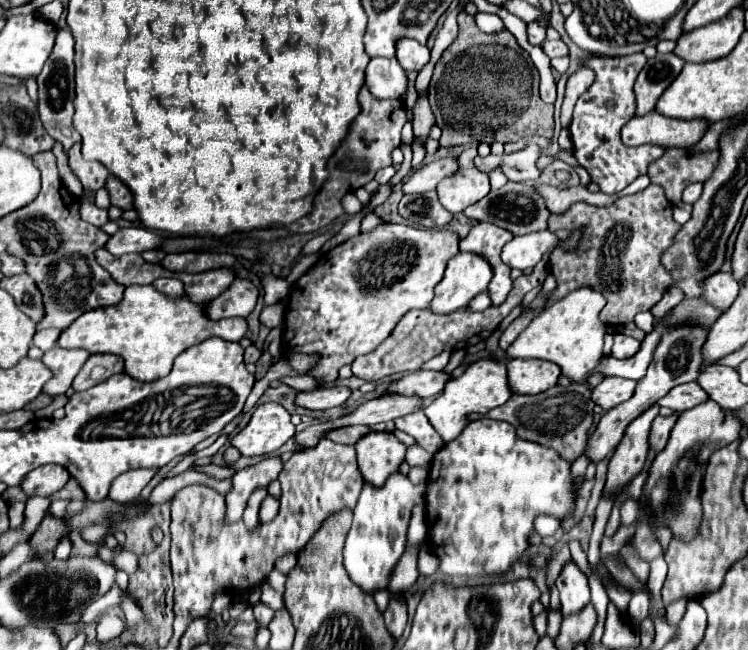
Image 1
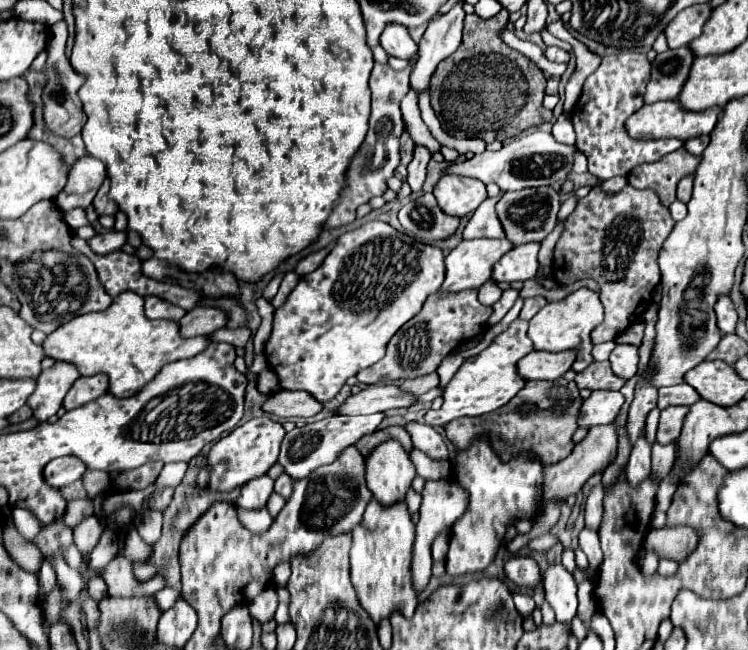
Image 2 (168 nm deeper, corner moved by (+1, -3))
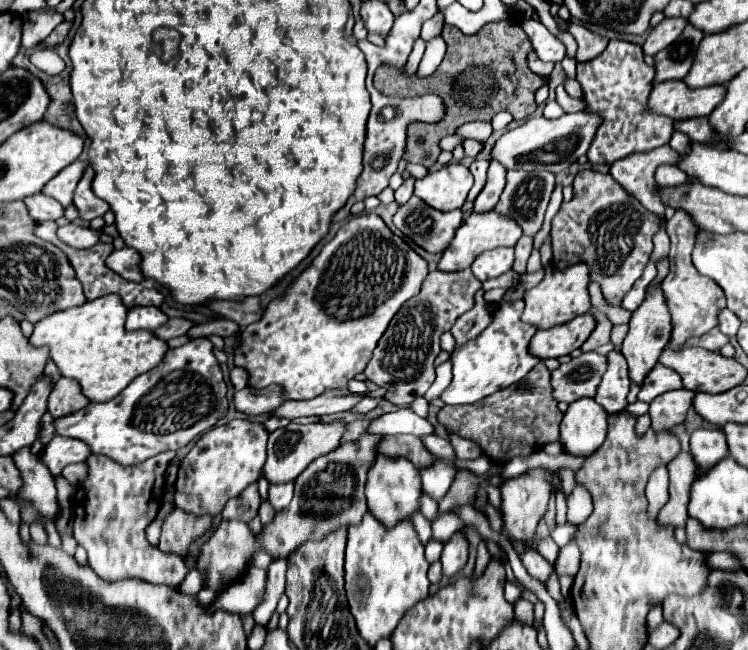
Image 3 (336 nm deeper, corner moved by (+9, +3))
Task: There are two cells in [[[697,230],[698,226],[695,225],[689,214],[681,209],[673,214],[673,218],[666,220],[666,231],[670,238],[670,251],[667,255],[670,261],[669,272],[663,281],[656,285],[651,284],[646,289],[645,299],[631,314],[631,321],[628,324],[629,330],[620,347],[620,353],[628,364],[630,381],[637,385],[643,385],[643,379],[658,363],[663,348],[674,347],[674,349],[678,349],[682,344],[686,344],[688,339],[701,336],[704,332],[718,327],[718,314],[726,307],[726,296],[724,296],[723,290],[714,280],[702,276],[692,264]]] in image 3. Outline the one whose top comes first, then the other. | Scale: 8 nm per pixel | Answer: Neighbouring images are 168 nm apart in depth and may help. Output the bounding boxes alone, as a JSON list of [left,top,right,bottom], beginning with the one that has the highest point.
[[661,209,726,349],[620,282,673,385]]

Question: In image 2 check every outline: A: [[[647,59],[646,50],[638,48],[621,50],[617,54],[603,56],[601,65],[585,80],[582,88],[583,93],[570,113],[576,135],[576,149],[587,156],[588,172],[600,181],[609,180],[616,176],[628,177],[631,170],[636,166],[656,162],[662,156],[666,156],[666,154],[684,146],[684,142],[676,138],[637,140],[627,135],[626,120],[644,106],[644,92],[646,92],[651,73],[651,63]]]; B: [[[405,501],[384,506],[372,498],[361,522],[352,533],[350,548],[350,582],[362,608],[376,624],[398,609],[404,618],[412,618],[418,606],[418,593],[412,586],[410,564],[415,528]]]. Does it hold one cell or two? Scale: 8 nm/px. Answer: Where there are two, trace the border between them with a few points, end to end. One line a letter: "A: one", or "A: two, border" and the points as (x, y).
A: one
B: one

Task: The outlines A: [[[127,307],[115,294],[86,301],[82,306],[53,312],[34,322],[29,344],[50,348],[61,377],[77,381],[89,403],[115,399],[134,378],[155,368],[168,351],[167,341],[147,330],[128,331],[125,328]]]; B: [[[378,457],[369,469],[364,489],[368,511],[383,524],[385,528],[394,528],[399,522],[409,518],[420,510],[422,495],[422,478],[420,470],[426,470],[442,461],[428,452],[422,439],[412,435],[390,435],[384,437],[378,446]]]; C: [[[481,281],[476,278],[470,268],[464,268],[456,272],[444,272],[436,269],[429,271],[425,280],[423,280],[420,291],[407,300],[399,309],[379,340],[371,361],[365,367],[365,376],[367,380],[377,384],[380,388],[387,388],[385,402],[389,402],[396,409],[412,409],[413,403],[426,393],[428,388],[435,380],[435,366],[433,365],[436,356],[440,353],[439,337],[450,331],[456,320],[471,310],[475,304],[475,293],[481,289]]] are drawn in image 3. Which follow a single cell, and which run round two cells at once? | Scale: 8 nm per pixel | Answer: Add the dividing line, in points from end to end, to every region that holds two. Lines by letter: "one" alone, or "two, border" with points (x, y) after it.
A: one
B: two, border (379, 454), (382, 453), (391, 458), (404, 457), (420, 469)
C: one

